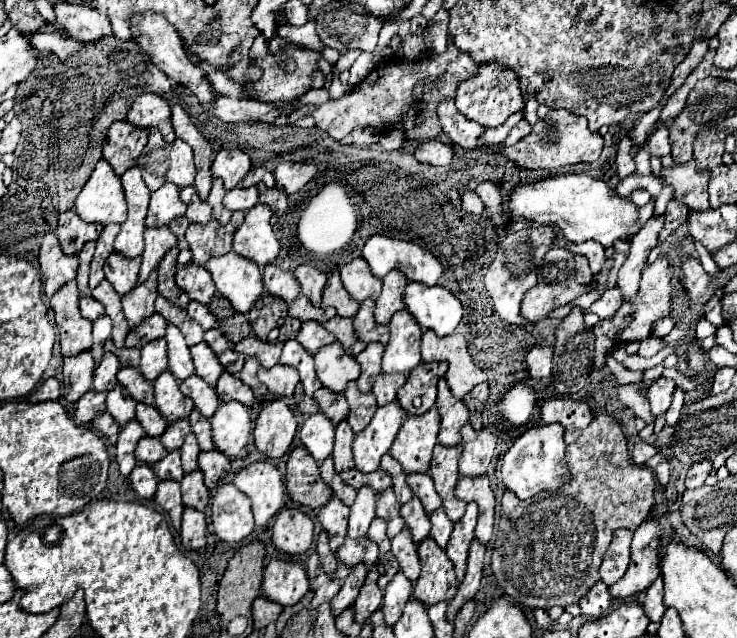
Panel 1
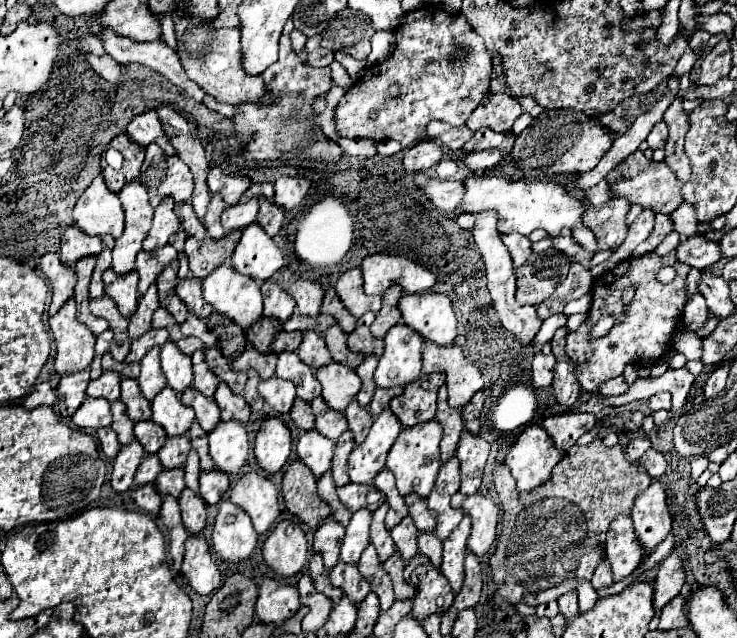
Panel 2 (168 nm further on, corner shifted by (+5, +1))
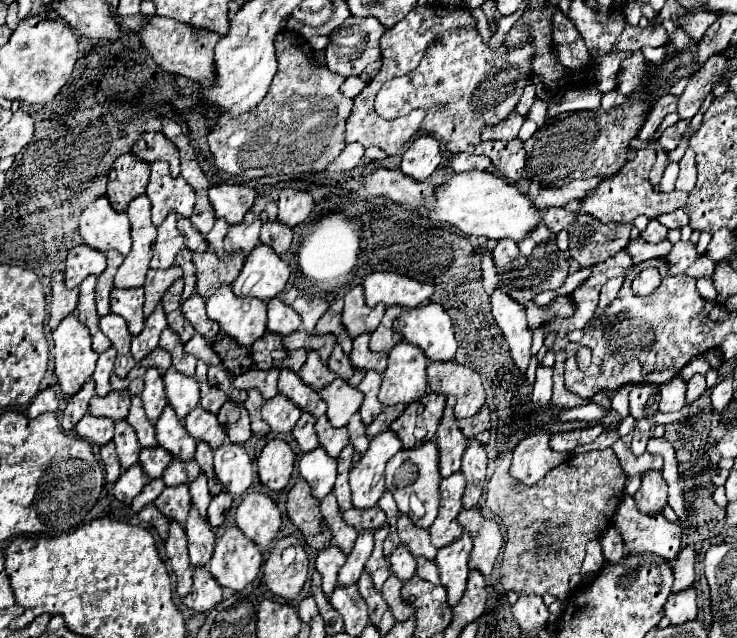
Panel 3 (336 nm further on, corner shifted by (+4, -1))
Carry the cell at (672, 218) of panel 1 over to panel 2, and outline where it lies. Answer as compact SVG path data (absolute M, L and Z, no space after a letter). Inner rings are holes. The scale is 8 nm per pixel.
M657 214L653 232L649 234L649 238L647 238L645 242L641 242L641 244L633 250L633 256L637 258L637 256L643 256L643 254L647 254L647 252L653 252L669 232L673 232L673 220L671 220L667 214Z

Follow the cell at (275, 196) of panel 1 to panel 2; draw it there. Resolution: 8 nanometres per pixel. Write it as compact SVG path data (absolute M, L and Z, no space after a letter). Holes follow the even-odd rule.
M259 196L259 214L257 214L257 222L263 226L263 230L269 236L275 236L283 224L283 212L285 208L269 202L265 196Z

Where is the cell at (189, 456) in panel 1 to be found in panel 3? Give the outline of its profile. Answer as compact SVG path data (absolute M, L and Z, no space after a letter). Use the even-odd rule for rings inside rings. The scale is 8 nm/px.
M200 474L198 480L194 484L190 484L190 494L192 494L192 504L198 508L202 520L206 520L206 510L208 510L208 504L212 500L210 492L208 492L208 486L206 486L206 476Z

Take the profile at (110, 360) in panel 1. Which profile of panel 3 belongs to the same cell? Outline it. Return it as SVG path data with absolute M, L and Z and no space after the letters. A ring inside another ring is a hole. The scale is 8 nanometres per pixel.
M120 390L120 392L110 392L110 396L94 396L90 402L90 414L92 416L102 416L110 420L124 420L130 410L130 392Z

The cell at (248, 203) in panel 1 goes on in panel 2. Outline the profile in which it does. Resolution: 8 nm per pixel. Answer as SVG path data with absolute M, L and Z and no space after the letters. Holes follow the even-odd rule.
M251 198L247 204L227 206L227 208L223 210L223 214L221 214L221 224L223 224L225 232L239 230L239 228L245 228L247 224L255 222L255 218L257 218L257 210L259 210L257 198Z

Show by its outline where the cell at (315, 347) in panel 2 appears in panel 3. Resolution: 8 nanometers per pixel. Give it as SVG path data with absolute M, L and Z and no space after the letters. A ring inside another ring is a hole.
M310 352L308 354L308 360L302 366L302 370L298 372L298 376L300 376L302 382L306 382L316 392L326 388L326 384L330 384L334 380L334 372L330 372L326 368L326 364L318 358L318 352Z

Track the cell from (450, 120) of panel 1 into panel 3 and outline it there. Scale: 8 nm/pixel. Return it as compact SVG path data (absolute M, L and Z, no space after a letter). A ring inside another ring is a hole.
M512 140L512 142L480 142L474 152L492 158L492 166L502 176L506 176L510 182L518 182L518 180L524 178L526 150L524 150L524 144L520 140Z

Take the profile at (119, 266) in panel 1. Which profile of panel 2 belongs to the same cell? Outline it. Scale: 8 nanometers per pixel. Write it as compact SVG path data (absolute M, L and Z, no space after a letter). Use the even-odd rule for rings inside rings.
M109 268L103 274L105 294L109 294L115 300L119 312L125 318L129 318L137 308L137 298L139 298L137 280L139 280L137 270L131 270L129 274L113 274L113 270Z

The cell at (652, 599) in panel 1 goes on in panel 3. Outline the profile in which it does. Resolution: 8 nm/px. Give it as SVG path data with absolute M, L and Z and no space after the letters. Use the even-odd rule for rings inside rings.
M686 546L678 558L674 560L674 586L672 592L680 592L692 586L694 582L694 564L696 564L696 550Z

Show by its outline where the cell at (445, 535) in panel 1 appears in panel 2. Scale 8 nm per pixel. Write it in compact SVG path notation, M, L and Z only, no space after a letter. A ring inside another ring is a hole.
M435 530L419 534L419 552L425 554L435 568L441 566L441 552L443 552L443 540L437 538Z

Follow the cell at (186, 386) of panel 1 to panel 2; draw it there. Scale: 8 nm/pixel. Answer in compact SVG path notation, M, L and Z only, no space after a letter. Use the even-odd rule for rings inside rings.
M189 386L189 390L185 390L185 392L181 392L179 398L183 404L187 404L195 410L195 418L199 420L199 424L205 432L215 428L215 424L219 422L219 410L217 410L217 404L213 398L205 398L193 386Z

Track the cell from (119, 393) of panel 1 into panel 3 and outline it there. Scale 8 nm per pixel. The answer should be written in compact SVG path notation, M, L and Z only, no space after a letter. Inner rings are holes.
M126 420L116 422L114 446L116 446L116 454L118 454L122 470L126 470L138 462L140 444L138 444L138 438L134 436L134 430L130 428L130 424Z

